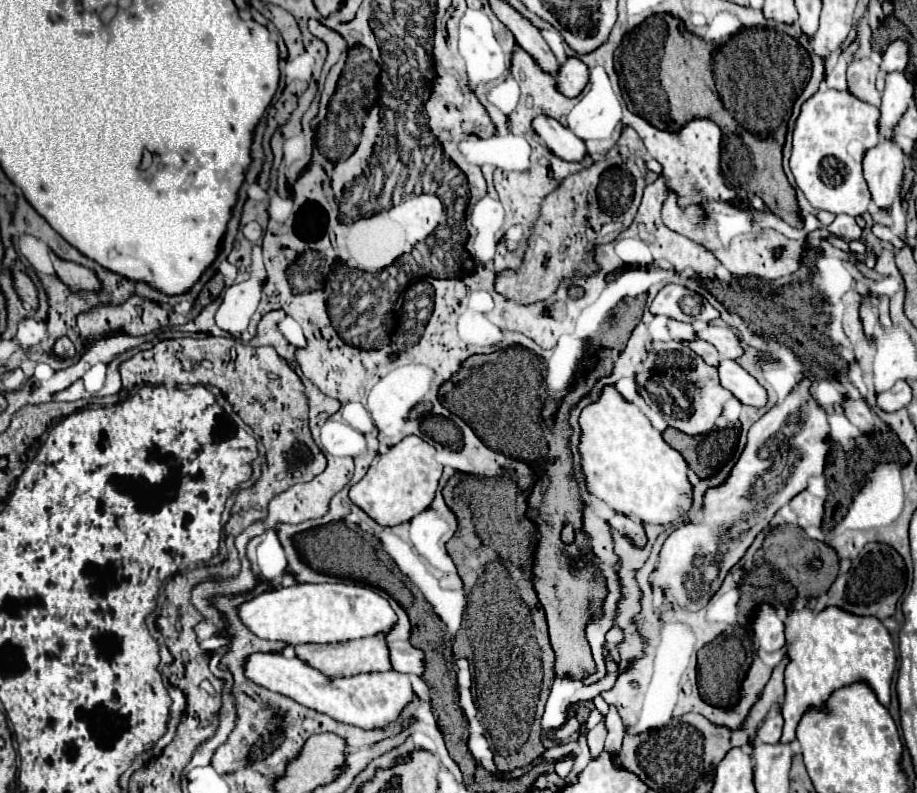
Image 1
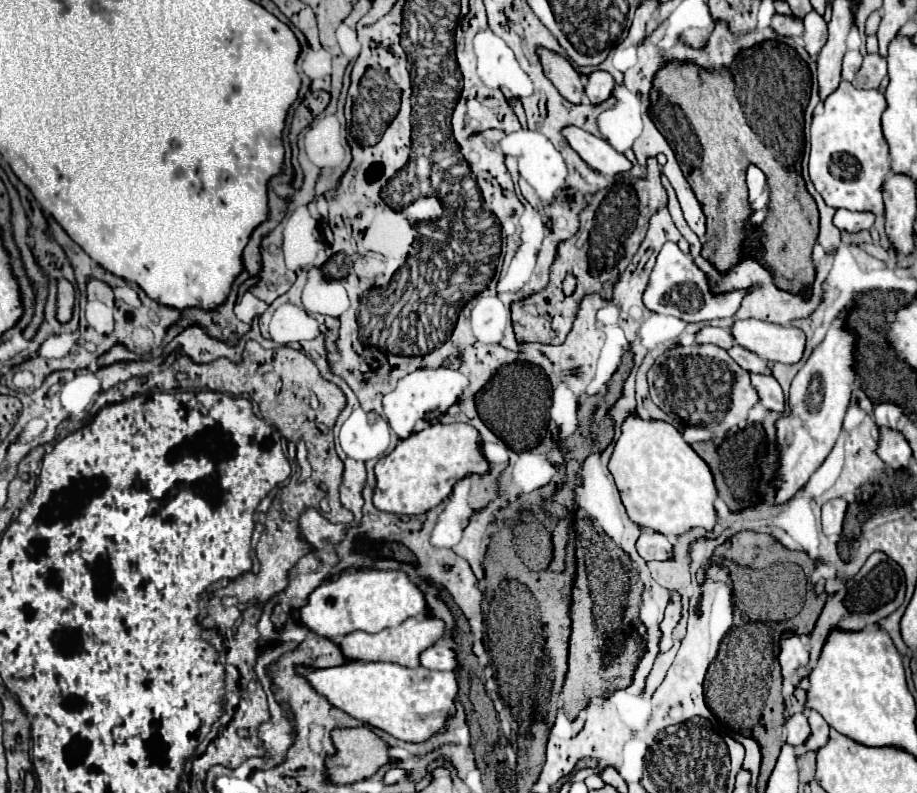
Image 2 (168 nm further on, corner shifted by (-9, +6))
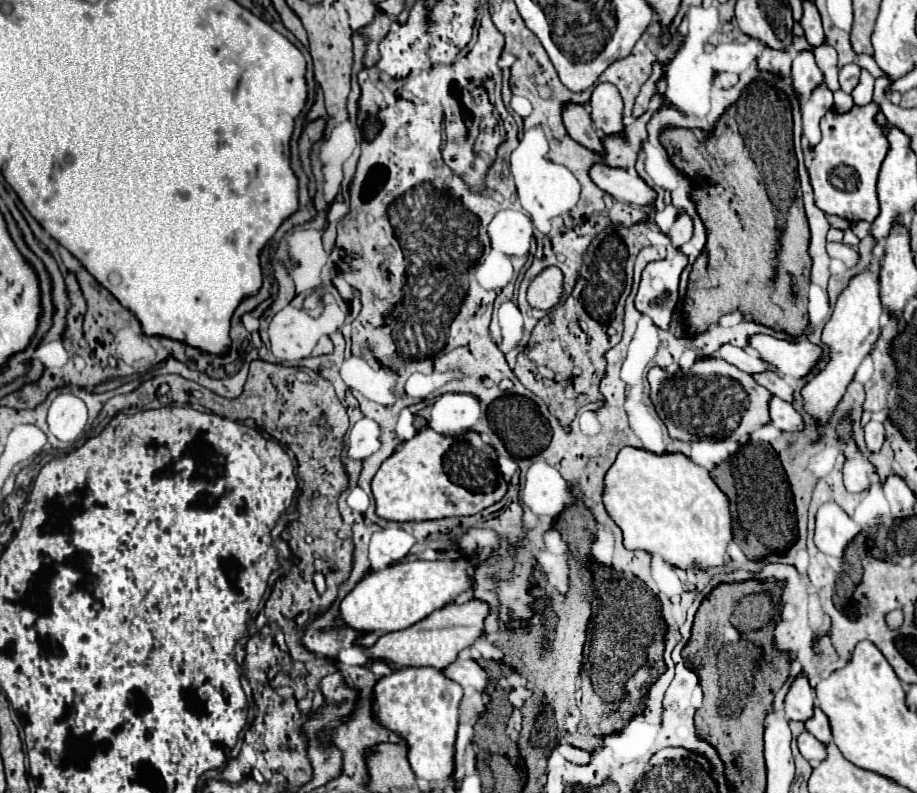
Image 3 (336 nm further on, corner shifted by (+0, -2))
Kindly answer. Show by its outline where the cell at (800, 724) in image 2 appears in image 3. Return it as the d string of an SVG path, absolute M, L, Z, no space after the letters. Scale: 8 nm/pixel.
M807 731L797 737L797 747L801 755L811 763L819 763L821 759L825 759L825 747L817 743L817 739L813 739L813 735L809 735Z

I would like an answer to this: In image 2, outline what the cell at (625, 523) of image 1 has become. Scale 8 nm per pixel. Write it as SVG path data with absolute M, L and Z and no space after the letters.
M642 529L636 547L640 557L646 561L666 561L672 557L672 543L662 533L654 533L648 529Z

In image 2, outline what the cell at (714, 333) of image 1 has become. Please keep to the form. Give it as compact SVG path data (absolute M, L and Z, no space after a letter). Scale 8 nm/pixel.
M744 319L732 325L738 345L760 355L766 361L798 363L806 347L806 335L792 325L774 325L758 319Z

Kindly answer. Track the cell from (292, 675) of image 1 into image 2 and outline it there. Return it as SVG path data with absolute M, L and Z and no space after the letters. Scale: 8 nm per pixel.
M350 661L342 667L332 669L296 669L302 677L310 681L310 685L324 695L334 707L346 711L354 719L360 719L372 727L378 727L402 741L408 743L424 743L432 735L444 733L444 723L456 715L456 697L458 697L458 679L454 671L430 671L426 667L402 667L398 663L364 663Z

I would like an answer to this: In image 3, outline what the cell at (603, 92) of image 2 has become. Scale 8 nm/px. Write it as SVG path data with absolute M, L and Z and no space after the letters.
M599 83L591 95L591 121L601 135L619 133L623 129L623 101L615 85Z

